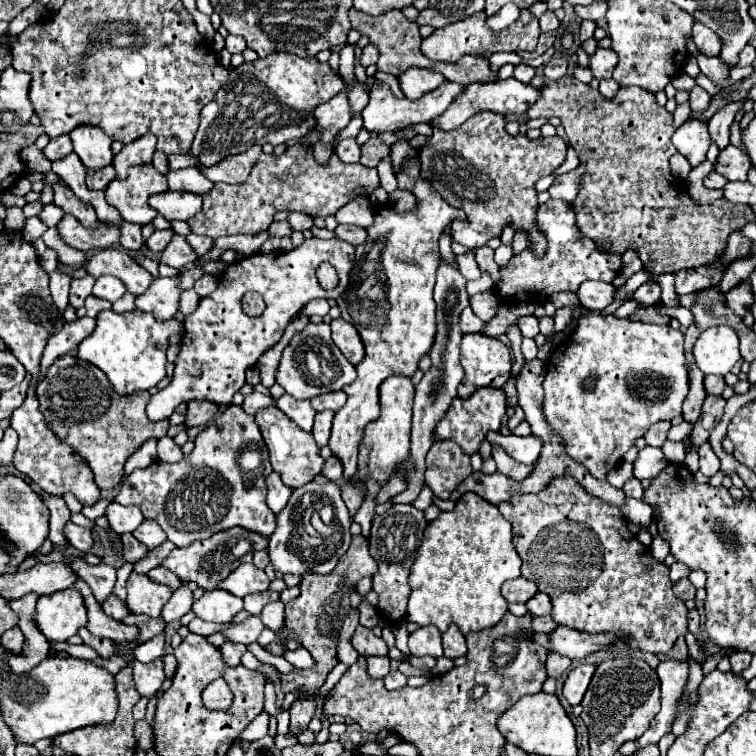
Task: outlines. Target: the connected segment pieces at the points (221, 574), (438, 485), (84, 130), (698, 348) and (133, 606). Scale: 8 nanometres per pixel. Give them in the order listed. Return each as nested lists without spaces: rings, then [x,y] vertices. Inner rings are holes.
[[[234,527],[234,529],[226,529],[226,531],[220,531],[220,533],[214,533],[212,537],[204,539],[204,541],[196,541],[196,543],[184,547],[184,549],[174,549],[174,551],[170,551],[170,555],[162,561],[162,567],[166,567],[168,571],[172,571],[174,575],[178,575],[182,581],[196,583],[202,591],[208,593],[208,591],[212,591],[212,589],[218,589],[218,583],[220,583],[222,579],[226,579],[226,575],[230,575],[242,561],[252,561],[252,553],[254,553],[256,549],[264,549],[264,547],[268,547],[268,541],[266,541],[264,537],[260,537],[260,535],[256,535],[256,533],[250,533],[250,531],[242,529],[242,527]],[[240,539],[250,541],[252,549],[250,549],[244,557],[236,559],[234,553],[232,553],[232,549],[236,547],[236,543],[238,543]]]
[[[454,441],[434,443],[426,457],[426,485],[440,499],[448,499],[450,493],[472,473],[470,457]]]
[[[80,125],[70,133],[74,143],[74,153],[80,157],[86,169],[100,171],[112,165],[112,149],[110,137],[94,125]]]
[[[720,325],[706,329],[694,345],[696,365],[706,375],[726,375],[740,361],[738,335],[732,327]]]
[[[132,573],[128,579],[128,599],[126,605],[132,613],[144,613],[148,617],[160,617],[162,605],[170,599],[170,589],[154,583],[148,575]]]

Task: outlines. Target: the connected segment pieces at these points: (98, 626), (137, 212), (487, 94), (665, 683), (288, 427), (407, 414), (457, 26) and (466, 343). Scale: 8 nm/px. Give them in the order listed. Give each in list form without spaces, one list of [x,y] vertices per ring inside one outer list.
[[[78,577],[78,583],[74,583],[76,591],[80,591],[80,595],[84,597],[84,605],[88,611],[88,631],[96,637],[108,637],[112,641],[132,641],[138,637],[138,629],[134,625],[124,625],[120,621],[114,621],[110,617],[104,615],[102,607],[98,605],[98,601],[94,599],[90,587],[86,587],[86,583],[82,583],[82,579]]]
[[[136,165],[128,171],[128,179],[114,179],[108,185],[106,201],[116,207],[128,223],[148,225],[158,215],[148,205],[148,197],[164,191],[168,191],[166,175],[152,165]]]
[[[514,77],[504,79],[504,81],[496,81],[496,83],[486,83],[486,85],[478,85],[478,83],[466,85],[466,91],[462,95],[458,95],[454,99],[454,103],[450,103],[450,107],[442,115],[438,115],[438,119],[430,121],[430,127],[438,127],[442,131],[450,131],[450,129],[460,127],[468,117],[472,117],[472,115],[476,115],[478,111],[484,111],[484,109],[498,111],[502,115],[524,113],[538,99],[538,95],[540,95],[540,89],[534,89],[534,87],[526,85],[526,83],[520,83]]]
[[[666,659],[656,667],[660,687],[662,687],[662,709],[650,723],[650,729],[636,739],[638,749],[658,743],[666,733],[670,733],[670,725],[676,719],[678,703],[684,697],[684,689],[688,683],[690,675],[690,665],[688,661],[676,661],[676,659]]]
[[[270,405],[270,407],[264,407],[262,411],[258,411],[256,423],[258,423],[264,443],[268,447],[272,469],[282,477],[282,481],[288,487],[296,489],[304,483],[310,483],[314,479],[314,475],[320,473],[324,459],[318,455],[318,445],[314,443],[312,433],[298,429],[296,423],[292,419],[286,419],[286,415],[282,415],[282,411],[278,411],[276,405]]]
[[[394,375],[386,379],[380,387],[380,417],[370,423],[364,431],[364,441],[360,447],[360,467],[352,483],[362,483],[366,477],[374,477],[380,483],[386,483],[396,463],[404,461],[410,451],[410,419],[412,419],[412,399],[414,399],[414,383],[402,375]]]
[[[522,9],[520,19],[516,23],[512,23],[510,27],[506,27],[504,31],[492,31],[486,25],[486,13],[480,11],[460,23],[452,23],[446,25],[442,29],[434,29],[434,33],[430,37],[426,37],[420,45],[420,49],[424,51],[424,55],[432,61],[442,61],[442,63],[456,63],[462,55],[474,55],[474,57],[490,57],[496,51],[534,51],[538,45],[538,37],[540,37],[540,25],[538,19],[528,11]]]
[[[464,335],[460,361],[466,371],[458,387],[458,397],[462,399],[468,399],[480,387],[502,389],[510,379],[510,349],[494,337]]]

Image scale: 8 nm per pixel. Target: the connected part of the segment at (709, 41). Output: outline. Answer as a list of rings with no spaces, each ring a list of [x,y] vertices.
[[[694,23],[692,27],[692,37],[694,37],[694,43],[698,45],[698,49],[704,53],[704,55],[712,55],[716,57],[720,47],[722,47],[722,41],[718,39],[718,35],[714,35],[714,31],[710,31],[706,25],[702,23]]]

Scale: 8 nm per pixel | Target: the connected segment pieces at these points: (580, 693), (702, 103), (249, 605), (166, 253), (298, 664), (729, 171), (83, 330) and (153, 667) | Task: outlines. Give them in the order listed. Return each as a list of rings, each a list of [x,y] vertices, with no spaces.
[[[578,663],[566,677],[564,681],[564,697],[568,699],[570,705],[578,705],[588,689],[588,683],[594,675],[594,665],[588,663]]]
[[[692,87],[690,89],[690,105],[694,111],[702,111],[708,107],[708,101],[710,101],[710,95],[702,89],[702,87]]]
[[[264,591],[264,593],[252,593],[244,597],[244,609],[250,615],[260,615],[260,611],[264,609],[264,605],[268,605],[270,601],[278,601],[280,595],[276,591]]]
[[[174,235],[174,239],[168,243],[168,247],[162,251],[162,263],[182,269],[186,263],[196,261],[198,255],[194,253],[194,249],[186,243],[186,239],[182,235]]]
[[[302,647],[296,649],[296,651],[286,651],[284,659],[290,661],[296,669],[306,669],[306,667],[312,667],[312,663],[314,663],[312,655],[306,649],[302,649]]]
[[[728,145],[724,151],[720,151],[714,171],[724,175],[728,181],[746,181],[750,167],[750,157],[740,147]]]
[[[80,317],[72,323],[64,323],[64,327],[54,333],[44,349],[44,357],[42,357],[42,377],[46,375],[48,367],[54,363],[54,359],[58,359],[60,355],[68,353],[70,349],[76,349],[78,343],[82,339],[86,339],[92,331],[94,331],[96,319],[92,317]]]
[[[136,659],[130,663],[132,671],[134,671],[134,683],[140,695],[144,697],[152,697],[162,681],[164,681],[164,669],[162,669],[162,659],[154,659],[154,663],[138,663]]]

